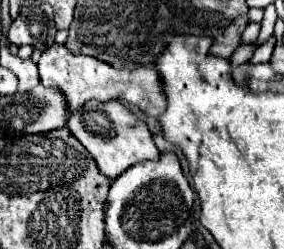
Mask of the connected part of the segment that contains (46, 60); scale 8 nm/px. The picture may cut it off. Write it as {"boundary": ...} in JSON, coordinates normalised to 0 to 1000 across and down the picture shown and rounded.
{"boundary":[[[190,177],[162,193],[134,241],[134,289],[141,289],[141,337],[176,353],[211,353],[218,386],[232,394],[239,442],[261,450],[275,442],[296,410],[310,402],[423,402],[437,418],[493,434],[507,458],[535,474],[563,474],[563,458],[585,434],[585,394],[570,386],[570,313],[549,273],[479,273],[472,289],[451,281],[408,281],[373,249],[352,249],[345,233],[324,225],[282,225],[282,217],[246,217],[225,177]]]}

